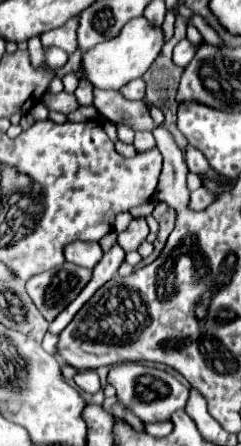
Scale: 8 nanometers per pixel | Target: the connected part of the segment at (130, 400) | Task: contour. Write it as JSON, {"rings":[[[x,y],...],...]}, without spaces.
{"rings":[[[124,362],[112,366],[108,374],[108,384],[116,388],[118,400],[128,406],[142,422],[162,422],[170,420],[170,416],[176,410],[182,410],[188,400],[188,388],[182,386],[172,374],[166,370],[154,368],[154,366],[144,366],[136,362]]]}

